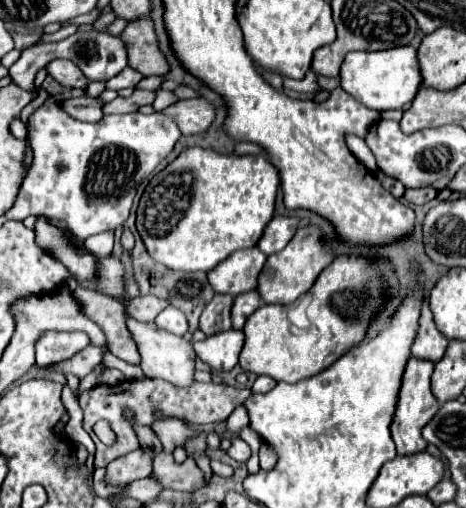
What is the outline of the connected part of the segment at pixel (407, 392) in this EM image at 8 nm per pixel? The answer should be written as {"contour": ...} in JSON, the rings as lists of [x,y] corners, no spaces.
{"contour":[[[411,357],[407,361],[405,373],[403,373],[403,387],[399,391],[399,403],[397,403],[397,411],[391,423],[391,435],[393,441],[397,445],[397,455],[409,455],[409,453],[419,453],[427,449],[427,441],[421,437],[421,429],[435,417],[439,405],[437,399],[431,393],[429,381],[431,381],[431,373],[433,373],[433,363],[429,361],[421,361]]]}

